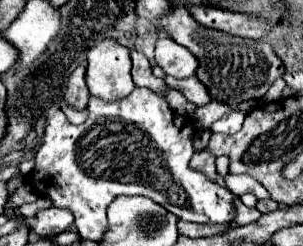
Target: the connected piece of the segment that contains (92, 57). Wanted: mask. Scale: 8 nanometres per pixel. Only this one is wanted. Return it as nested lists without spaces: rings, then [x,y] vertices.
[[[113,40],[99,42],[87,54],[85,72],[89,96],[105,102],[117,102],[129,96],[135,88],[131,80],[131,58],[129,50]]]

